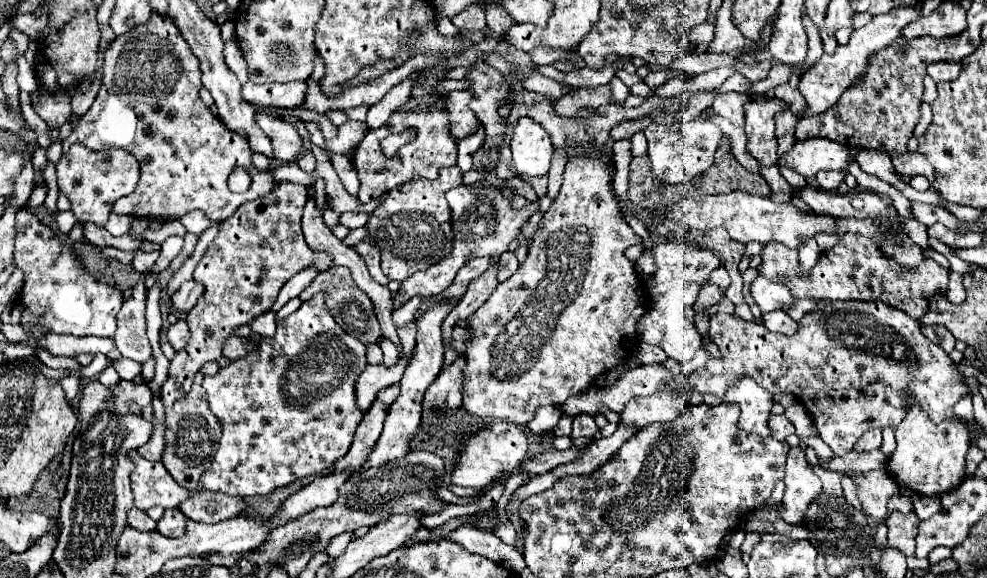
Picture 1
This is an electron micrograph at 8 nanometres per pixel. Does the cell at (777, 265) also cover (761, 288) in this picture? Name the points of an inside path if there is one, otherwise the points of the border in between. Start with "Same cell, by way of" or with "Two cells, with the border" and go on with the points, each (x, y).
Two cells, with the border (760, 275), (765, 276), (768, 280), (781, 283)

